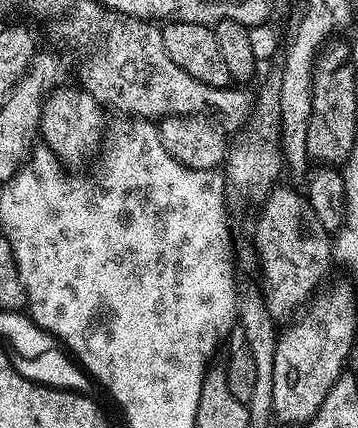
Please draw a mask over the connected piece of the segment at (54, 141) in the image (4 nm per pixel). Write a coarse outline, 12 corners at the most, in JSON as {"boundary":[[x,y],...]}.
{"boundary":[[62,84],[42,103],[41,141],[67,168],[103,145],[102,103]]}

